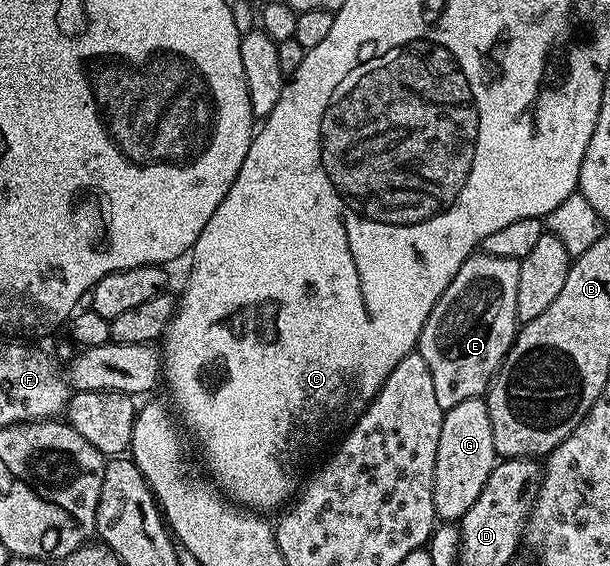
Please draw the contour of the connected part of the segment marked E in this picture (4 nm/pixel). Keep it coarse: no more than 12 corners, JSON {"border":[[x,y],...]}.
{"border":[[478,251],[416,352],[443,411],[482,397],[514,345],[519,261]]}

